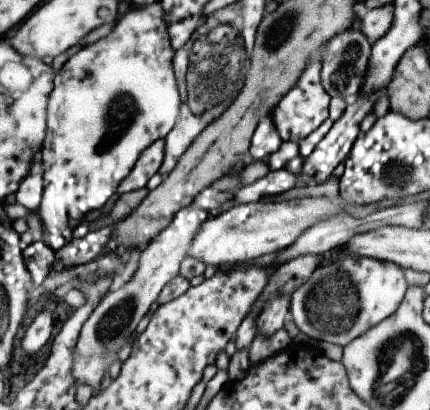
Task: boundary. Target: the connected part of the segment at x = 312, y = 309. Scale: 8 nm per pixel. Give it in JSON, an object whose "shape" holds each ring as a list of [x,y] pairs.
{"shape":[[[345,251],[338,252],[331,263],[326,265],[326,269],[318,265],[310,278],[289,295],[288,316],[298,331],[304,333],[308,339],[314,342],[323,340],[344,347],[369,328],[392,316],[402,301],[407,287],[403,270],[394,263],[352,256]]]}

